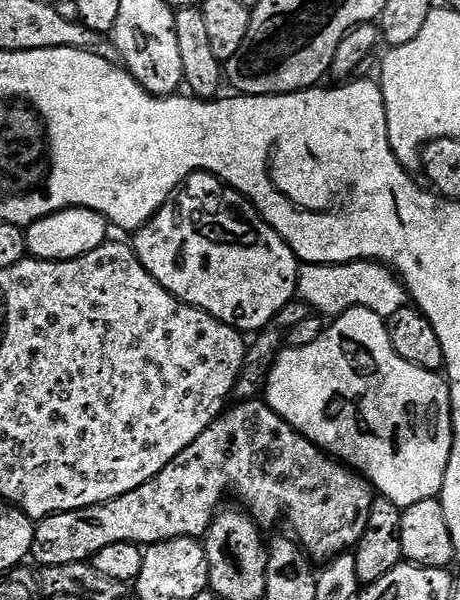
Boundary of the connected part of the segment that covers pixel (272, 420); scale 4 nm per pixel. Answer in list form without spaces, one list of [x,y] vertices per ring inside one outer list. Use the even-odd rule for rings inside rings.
[[[240,400],[233,405],[220,413],[216,421],[192,445],[181,451],[181,455],[174,457],[156,477],[141,487],[112,501],[77,511],[55,513],[38,522],[30,551],[33,561],[35,557],[36,566],[90,562],[91,556],[101,551],[101,547],[109,547],[109,543],[124,541],[146,547],[178,537],[202,538],[208,527],[215,522],[215,515],[220,512],[226,493],[236,493],[243,500],[242,508],[264,530],[273,528],[282,517],[287,517],[295,527],[294,536],[312,562],[334,561],[354,550],[361,535],[365,535],[365,527],[369,527],[369,507],[376,499],[369,482],[355,470],[318,449],[308,437],[302,437],[289,422],[281,419],[281,415],[270,409],[266,400]]]

